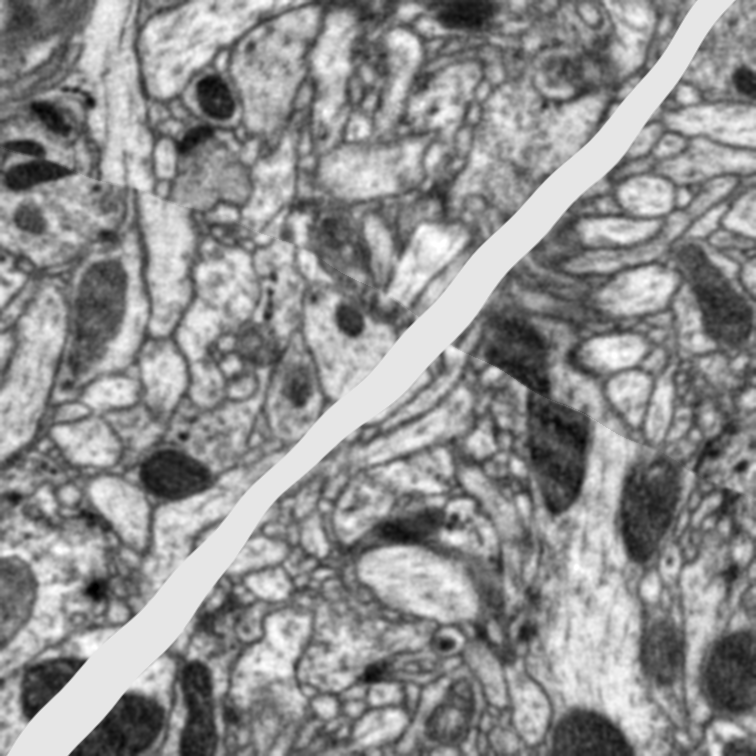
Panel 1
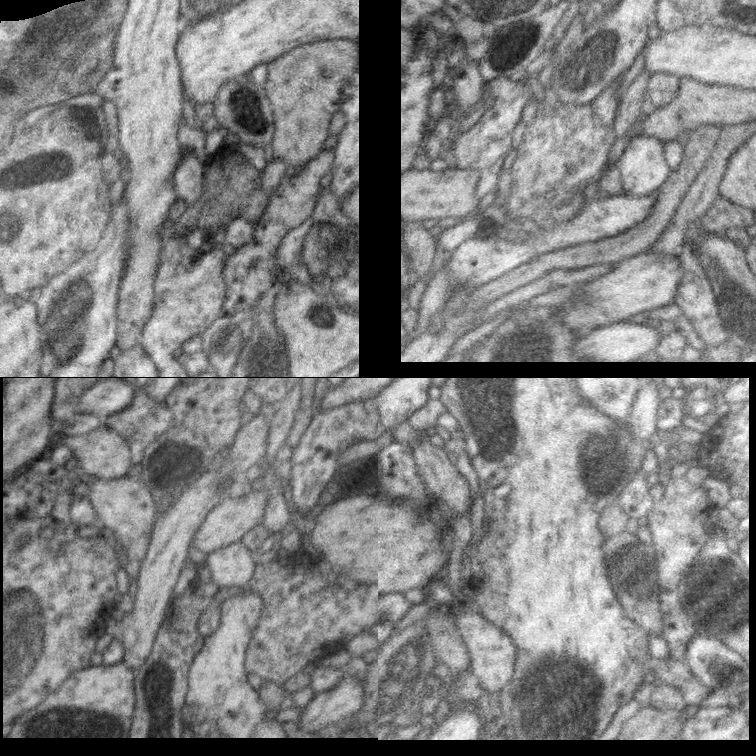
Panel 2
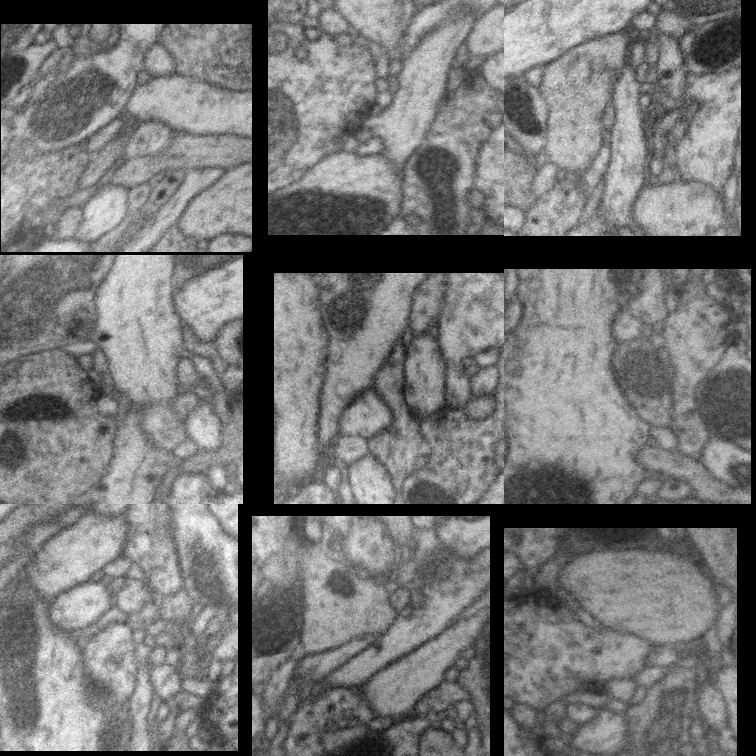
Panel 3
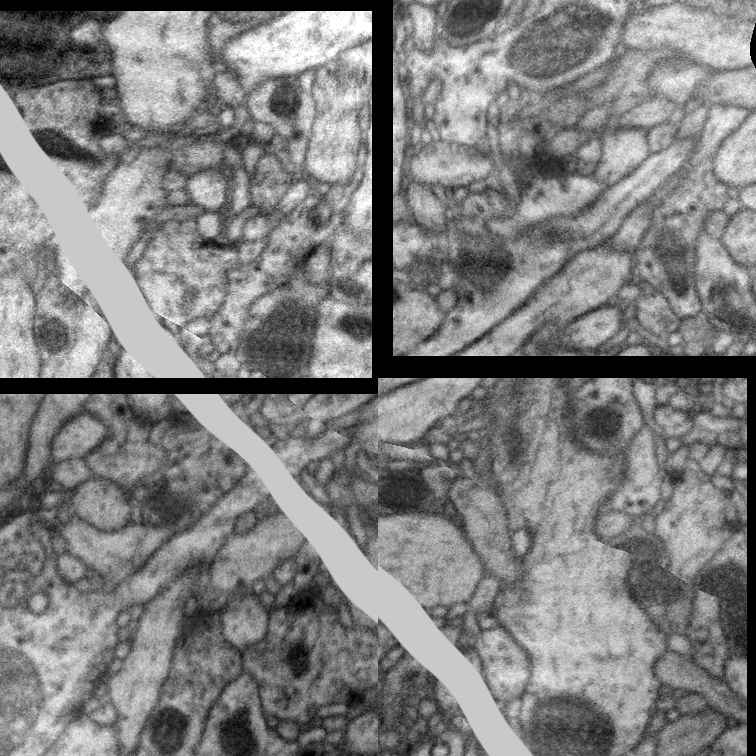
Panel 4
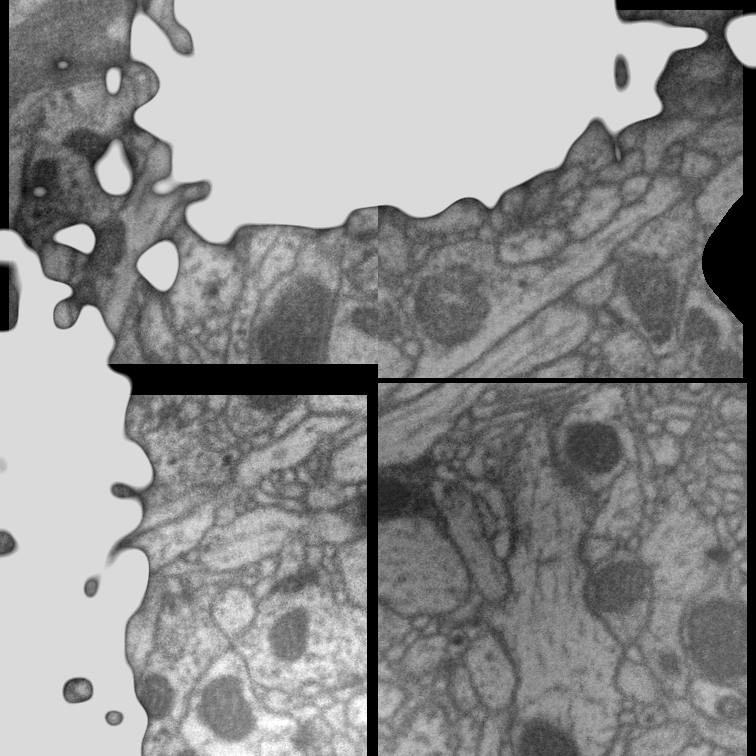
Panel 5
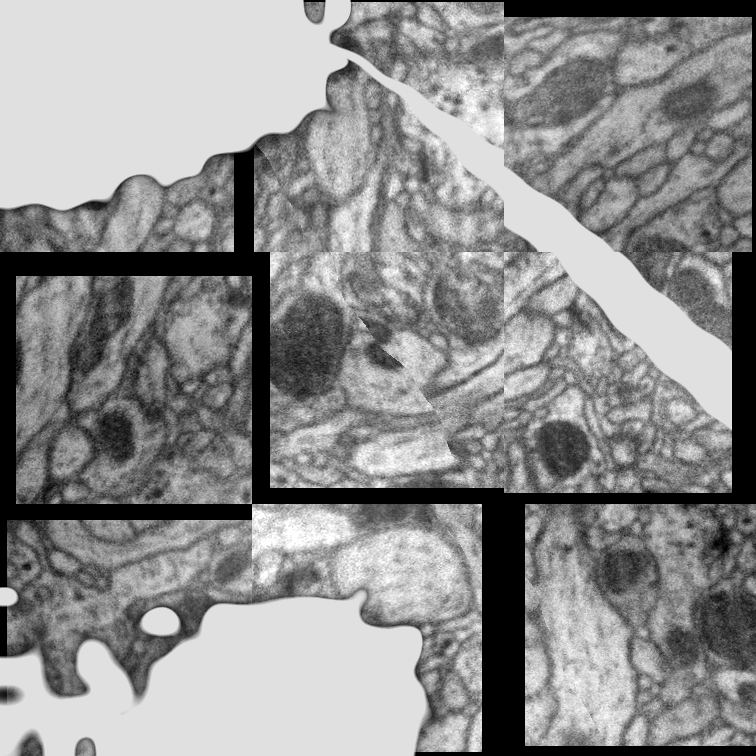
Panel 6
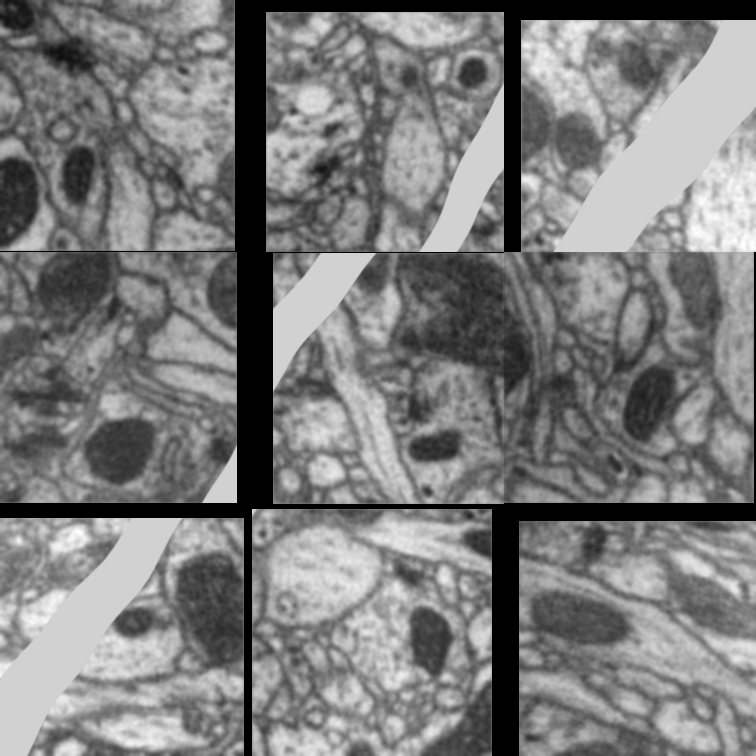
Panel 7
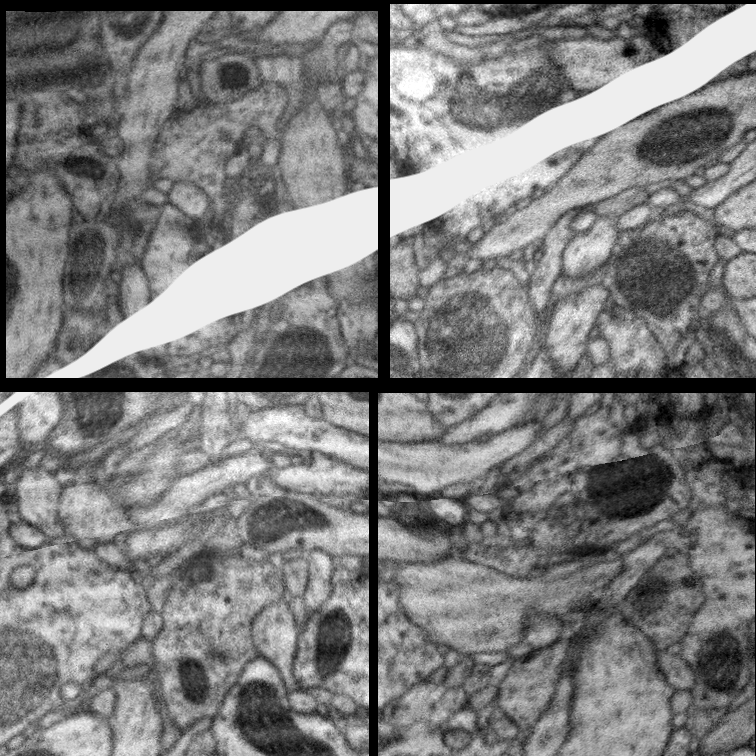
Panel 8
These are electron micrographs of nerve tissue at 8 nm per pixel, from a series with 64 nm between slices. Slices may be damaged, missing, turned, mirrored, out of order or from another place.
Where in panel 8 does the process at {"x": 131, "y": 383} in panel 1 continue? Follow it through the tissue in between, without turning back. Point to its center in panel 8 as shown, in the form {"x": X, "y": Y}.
{"x": 41, "y": 413}

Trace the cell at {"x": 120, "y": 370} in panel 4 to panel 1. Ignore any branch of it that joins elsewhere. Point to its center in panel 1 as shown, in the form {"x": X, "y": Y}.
{"x": 166, "y": 371}

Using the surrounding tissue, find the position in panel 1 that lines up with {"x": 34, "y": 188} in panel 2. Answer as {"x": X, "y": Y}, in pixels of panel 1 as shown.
{"x": 49, "y": 182}

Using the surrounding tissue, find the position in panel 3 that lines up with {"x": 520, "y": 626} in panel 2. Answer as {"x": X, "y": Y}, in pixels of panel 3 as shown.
{"x": 516, "y": 422}

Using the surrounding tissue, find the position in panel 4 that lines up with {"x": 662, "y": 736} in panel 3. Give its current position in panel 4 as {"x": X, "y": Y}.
{"x": 397, "y": 721}

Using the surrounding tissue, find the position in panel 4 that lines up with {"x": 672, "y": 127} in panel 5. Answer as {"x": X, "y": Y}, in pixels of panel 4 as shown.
{"x": 699, "y": 76}

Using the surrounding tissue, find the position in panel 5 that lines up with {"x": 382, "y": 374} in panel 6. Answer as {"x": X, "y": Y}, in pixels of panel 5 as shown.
{"x": 367, "y": 344}

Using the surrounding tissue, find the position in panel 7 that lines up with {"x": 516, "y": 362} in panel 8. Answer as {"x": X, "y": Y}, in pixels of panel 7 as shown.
{"x": 198, "y": 315}

